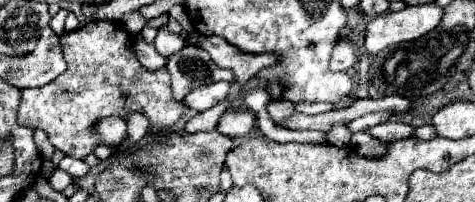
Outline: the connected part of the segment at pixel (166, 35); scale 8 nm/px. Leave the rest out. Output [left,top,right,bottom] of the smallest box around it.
[154,26,184,56]

